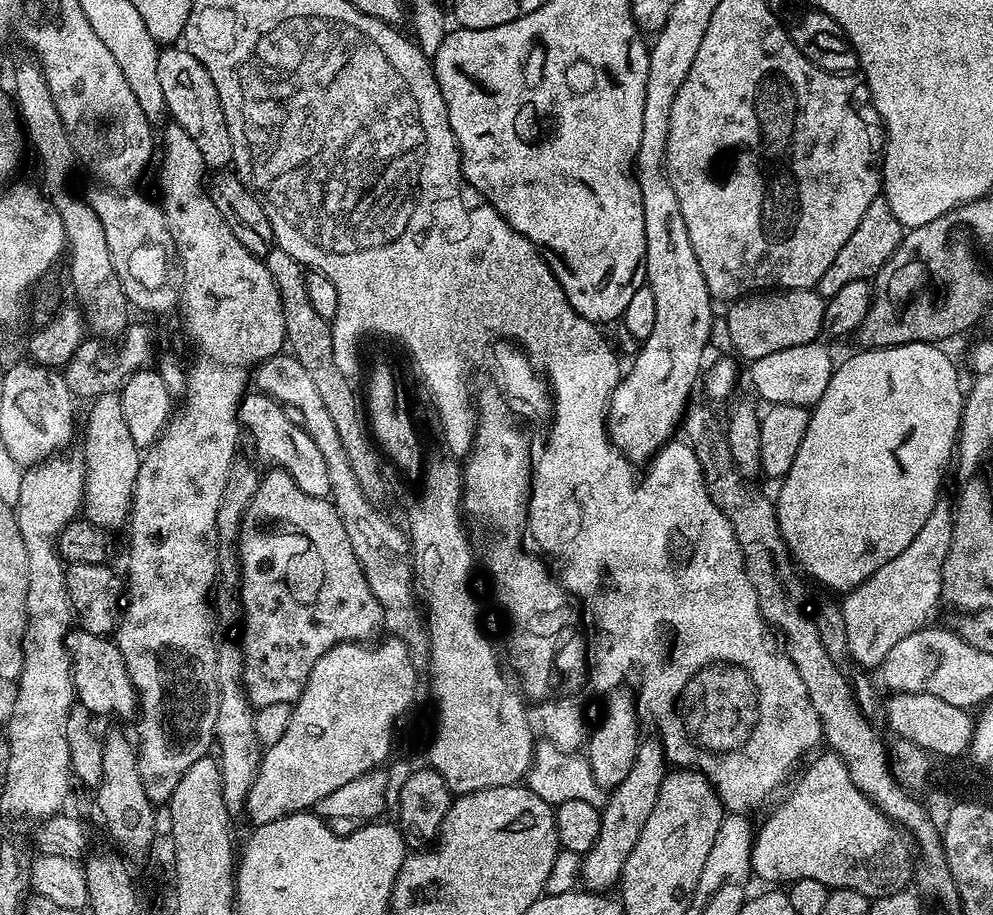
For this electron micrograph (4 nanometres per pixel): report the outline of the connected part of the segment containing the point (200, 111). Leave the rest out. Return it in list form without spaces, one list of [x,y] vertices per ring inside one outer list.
[[[164,46],[160,48],[158,58],[158,82],[162,85],[162,98],[167,115],[194,142],[202,154],[205,169],[224,170],[232,164],[234,142],[230,142],[230,130],[226,126],[226,114],[222,110],[222,102],[218,98],[218,90],[214,90],[214,82],[210,82],[210,74],[194,54],[190,54],[183,46]]]

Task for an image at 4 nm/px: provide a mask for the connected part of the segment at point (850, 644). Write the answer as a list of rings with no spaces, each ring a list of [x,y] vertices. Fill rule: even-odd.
[[[947,499],[937,500],[934,510],[930,510],[930,518],[922,525],[922,530],[918,530],[914,542],[898,554],[898,558],[890,558],[886,566],[874,570],[866,582],[862,582],[858,587],[843,597],[842,607],[846,618],[846,636],[849,657],[856,663],[868,668],[878,668],[890,652],[902,640],[910,634],[914,634],[919,628],[925,627],[932,616],[932,611],[936,608],[936,600],[941,599],[942,590],[942,566],[946,562],[946,550],[950,550],[950,538],[952,537],[952,515],[954,508]]]

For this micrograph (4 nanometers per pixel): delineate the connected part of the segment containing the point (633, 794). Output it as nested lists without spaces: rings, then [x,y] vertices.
[[[645,737],[636,748],[634,766],[618,787],[611,789],[609,800],[603,805],[599,834],[591,850],[581,859],[581,881],[589,889],[606,890],[619,881],[622,866],[630,851],[633,850],[641,827],[645,824],[658,798],[658,791],[668,773],[668,763],[664,756],[664,747],[657,737]]]

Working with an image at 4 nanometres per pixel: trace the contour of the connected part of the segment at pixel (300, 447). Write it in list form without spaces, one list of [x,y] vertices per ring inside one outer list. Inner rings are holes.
[[[252,390],[241,399],[238,407],[238,420],[243,431],[252,435],[256,452],[265,460],[265,465],[281,468],[306,494],[327,497],[330,493],[330,478],[326,475],[326,462],[314,446],[314,438],[303,427],[295,425],[286,418],[278,400],[265,396],[259,390]]]

